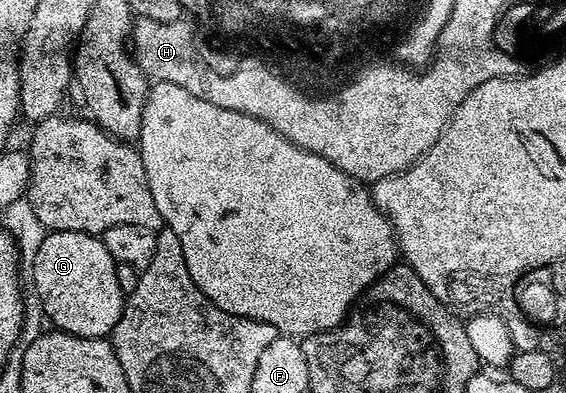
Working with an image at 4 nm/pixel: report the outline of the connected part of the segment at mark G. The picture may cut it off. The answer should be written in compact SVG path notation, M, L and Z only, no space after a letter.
M52 232L41 243L37 258L33 267L33 282L36 283L37 294L43 304L43 315L60 332L68 332L74 336L85 338L110 337L112 330L123 313L125 288L119 285L120 269L115 259L105 250L102 239L99 236L90 236L88 232Z

